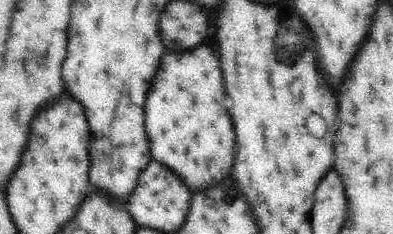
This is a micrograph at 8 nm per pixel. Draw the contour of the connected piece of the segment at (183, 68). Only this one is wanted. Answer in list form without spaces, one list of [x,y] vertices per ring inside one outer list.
[[[201,44],[189,52],[167,52],[163,56],[145,102],[151,156],[179,172],[193,192],[223,180],[235,160],[235,128],[223,100],[221,64],[211,46]]]

